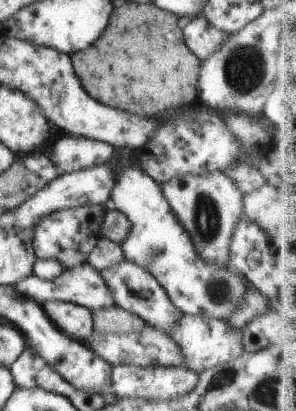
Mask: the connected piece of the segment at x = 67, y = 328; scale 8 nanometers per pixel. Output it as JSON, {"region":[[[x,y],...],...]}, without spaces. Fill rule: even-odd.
{"region":[[[48,301],[42,305],[49,321],[71,339],[84,342],[94,334],[92,311],[74,303]]]}

